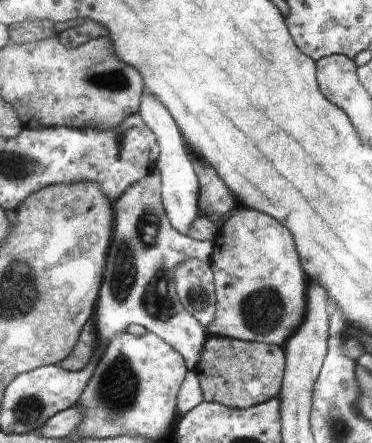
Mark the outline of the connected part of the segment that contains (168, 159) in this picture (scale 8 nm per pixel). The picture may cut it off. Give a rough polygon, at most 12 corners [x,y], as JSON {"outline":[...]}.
{"outline":[[152,92],[139,113],[158,138],[164,209],[186,234],[199,178],[172,114]]}

